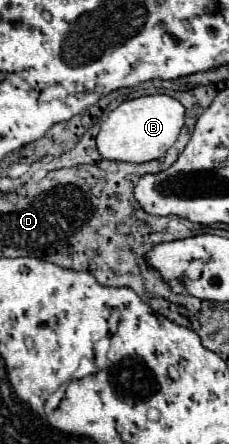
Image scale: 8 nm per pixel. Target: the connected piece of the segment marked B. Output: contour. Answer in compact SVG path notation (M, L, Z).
M147 95L123 101L111 115L103 121L97 135L97 149L103 159L125 161L125 163L147 163L161 159L169 147L177 141L179 131L183 129L185 109L183 105L169 95Z

